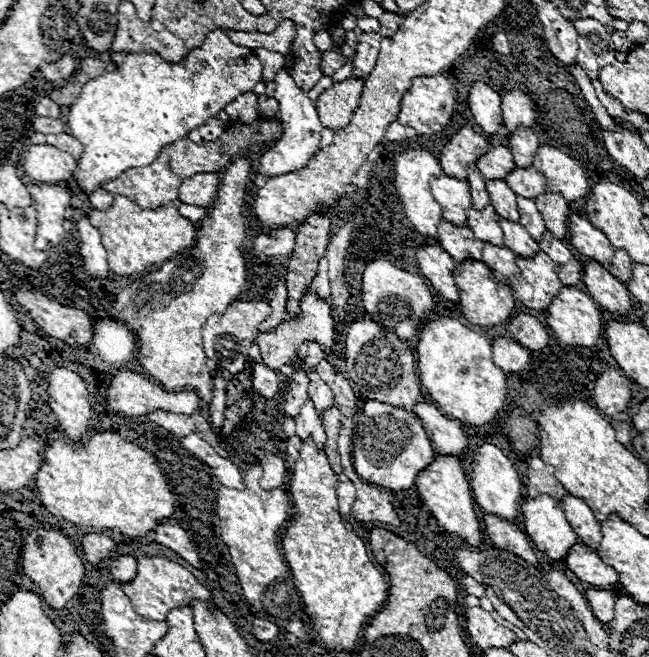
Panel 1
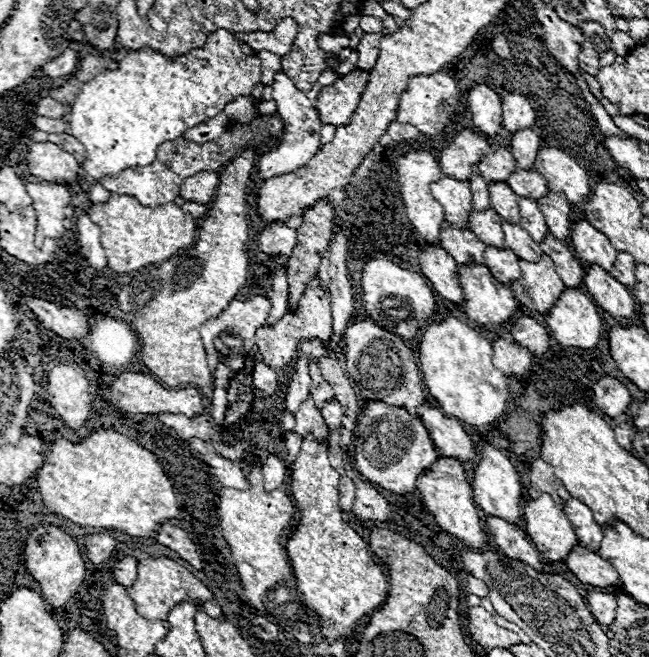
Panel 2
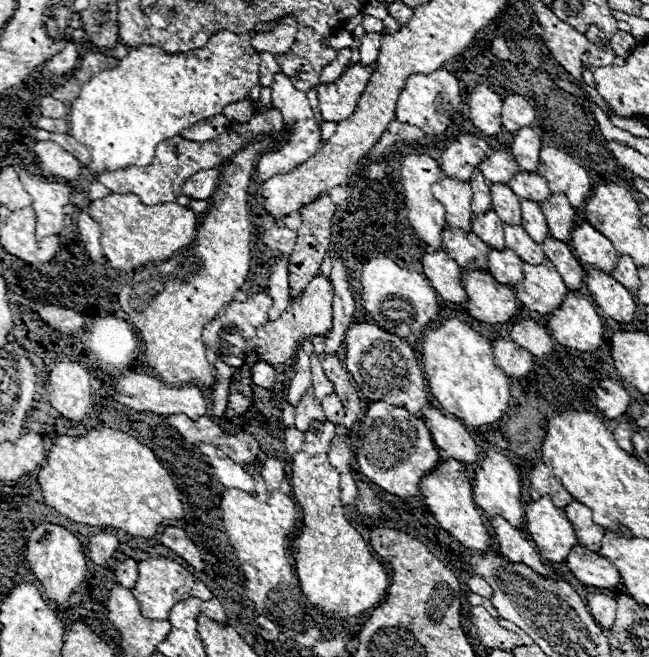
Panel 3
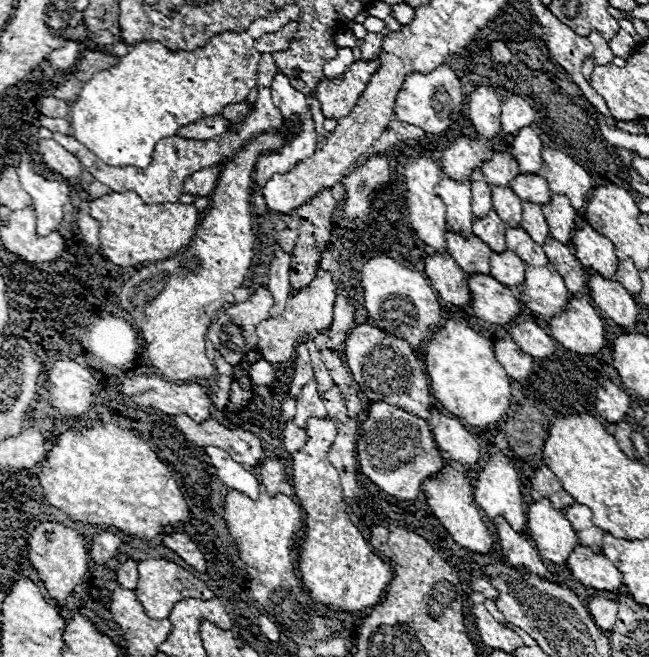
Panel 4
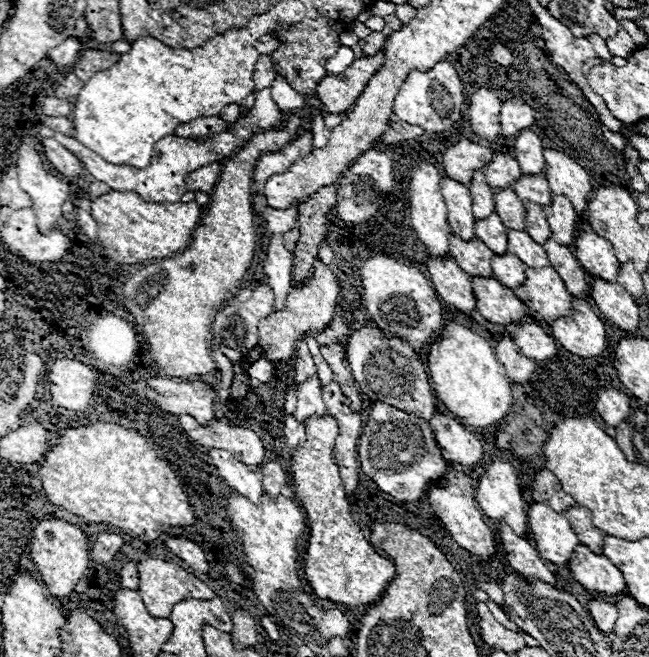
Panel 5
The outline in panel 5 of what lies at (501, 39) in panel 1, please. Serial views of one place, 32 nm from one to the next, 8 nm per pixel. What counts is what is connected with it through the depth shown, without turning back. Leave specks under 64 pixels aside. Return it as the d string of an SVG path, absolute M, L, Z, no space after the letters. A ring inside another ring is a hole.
M494 44L490 50L490 56L494 62L498 62L502 66L510 66L510 62L512 62L512 54L504 44Z

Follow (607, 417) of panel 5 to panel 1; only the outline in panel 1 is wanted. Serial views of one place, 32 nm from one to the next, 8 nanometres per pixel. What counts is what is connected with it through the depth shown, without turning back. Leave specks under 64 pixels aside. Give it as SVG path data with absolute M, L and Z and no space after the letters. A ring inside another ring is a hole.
M604 368L594 382L594 402L596 406L608 414L620 414L628 408L632 392L632 382L616 368Z

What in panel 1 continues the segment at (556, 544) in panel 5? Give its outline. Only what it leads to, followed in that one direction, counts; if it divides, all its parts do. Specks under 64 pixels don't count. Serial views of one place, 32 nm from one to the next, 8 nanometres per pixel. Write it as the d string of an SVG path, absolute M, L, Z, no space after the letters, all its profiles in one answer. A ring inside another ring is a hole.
M548 494L524 500L520 504L520 514L524 518L524 532L534 546L552 560L564 558L568 548L578 540L560 504Z

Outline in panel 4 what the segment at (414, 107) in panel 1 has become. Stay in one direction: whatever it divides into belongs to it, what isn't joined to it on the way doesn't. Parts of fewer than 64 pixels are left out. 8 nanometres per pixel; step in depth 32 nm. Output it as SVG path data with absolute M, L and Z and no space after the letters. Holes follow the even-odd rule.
M440 64L434 72L410 74L406 78L406 84L402 86L402 92L396 100L394 110L400 122L414 124L428 134L440 134L454 122L454 118L458 118L462 100L464 96L462 96L462 84L458 76L446 64Z

